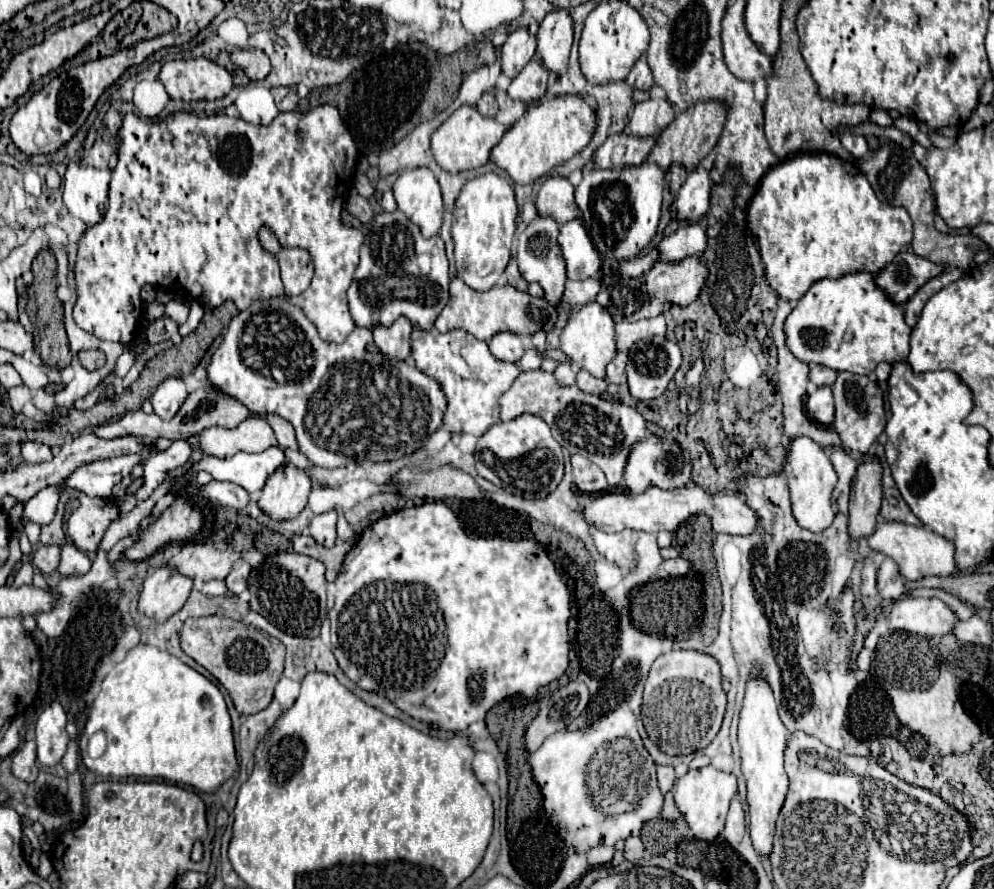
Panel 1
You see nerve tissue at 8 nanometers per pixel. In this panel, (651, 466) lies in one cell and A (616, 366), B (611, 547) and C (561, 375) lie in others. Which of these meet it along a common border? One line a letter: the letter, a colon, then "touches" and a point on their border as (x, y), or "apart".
A: apart
B: apart
C: apart

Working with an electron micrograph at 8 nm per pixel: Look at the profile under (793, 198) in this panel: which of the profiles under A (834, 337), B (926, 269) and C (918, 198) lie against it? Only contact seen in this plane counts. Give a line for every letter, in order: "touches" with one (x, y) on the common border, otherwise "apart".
A: touches (831, 278)
B: touches (890, 261)
C: touches (889, 204)

